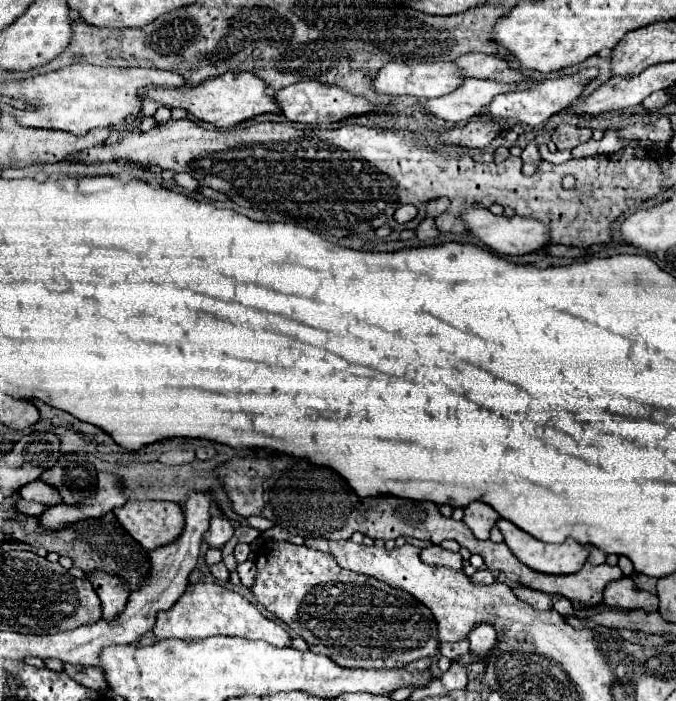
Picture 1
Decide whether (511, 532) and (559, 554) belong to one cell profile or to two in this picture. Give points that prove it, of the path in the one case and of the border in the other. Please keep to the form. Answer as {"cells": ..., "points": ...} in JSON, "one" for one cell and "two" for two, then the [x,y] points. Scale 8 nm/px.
{"cells":"one","points":[[554,563]]}

